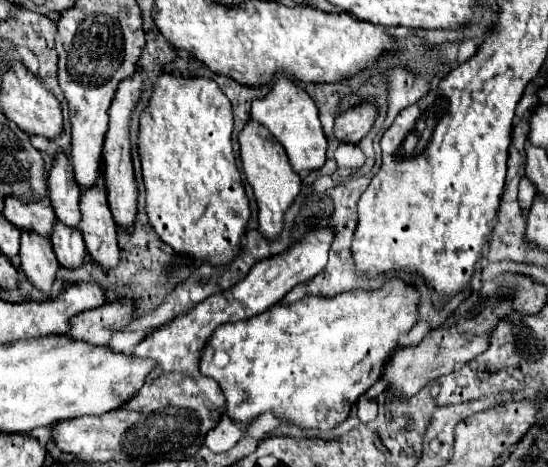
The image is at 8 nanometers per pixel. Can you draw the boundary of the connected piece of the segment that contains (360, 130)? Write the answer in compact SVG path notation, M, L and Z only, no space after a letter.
M372 102L350 108L344 114L336 116L334 136L346 144L358 144L370 132L374 118L376 118L376 108Z

